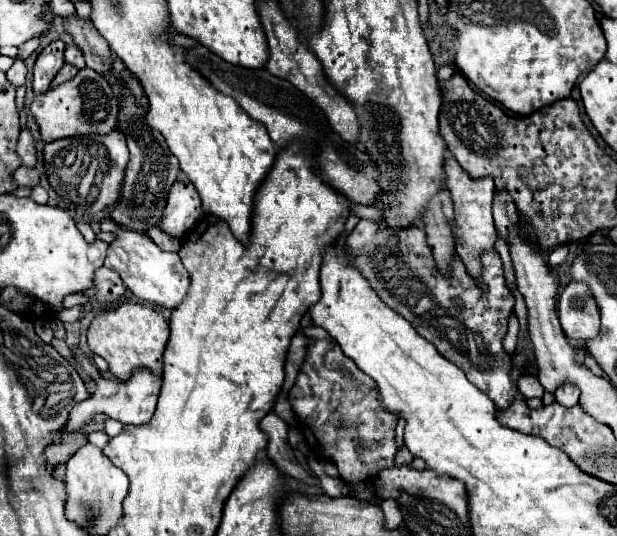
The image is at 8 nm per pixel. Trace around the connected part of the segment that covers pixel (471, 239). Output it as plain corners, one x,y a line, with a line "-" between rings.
446,153
444,159
444,171
446,171
446,187
452,193
454,201
454,241
456,241
456,253
462,257
468,273
480,281
480,255
484,251
494,249
496,241
496,229
492,219
492,197
494,197
494,181
490,177
486,179
470,179
462,167
458,167
458,161

